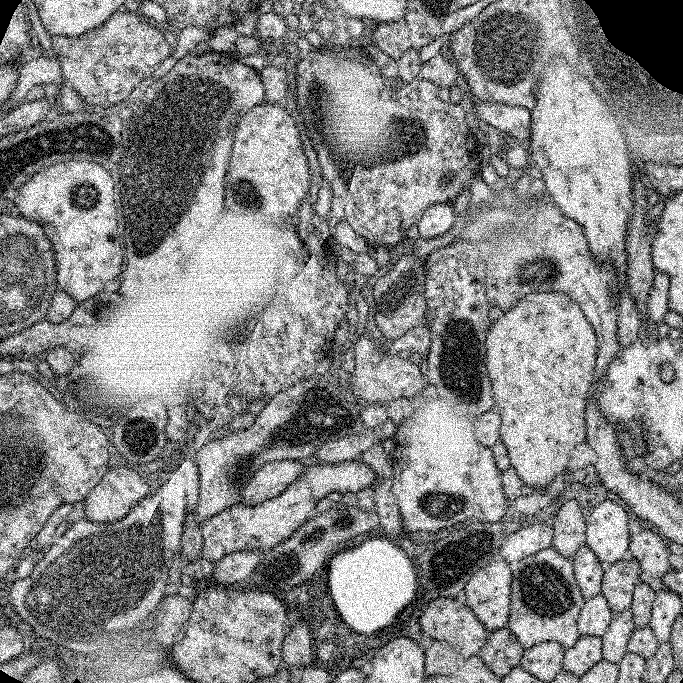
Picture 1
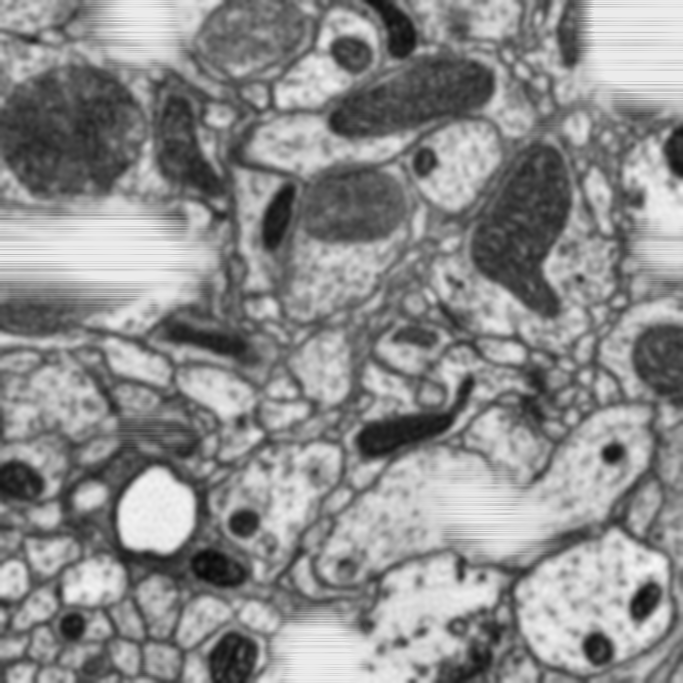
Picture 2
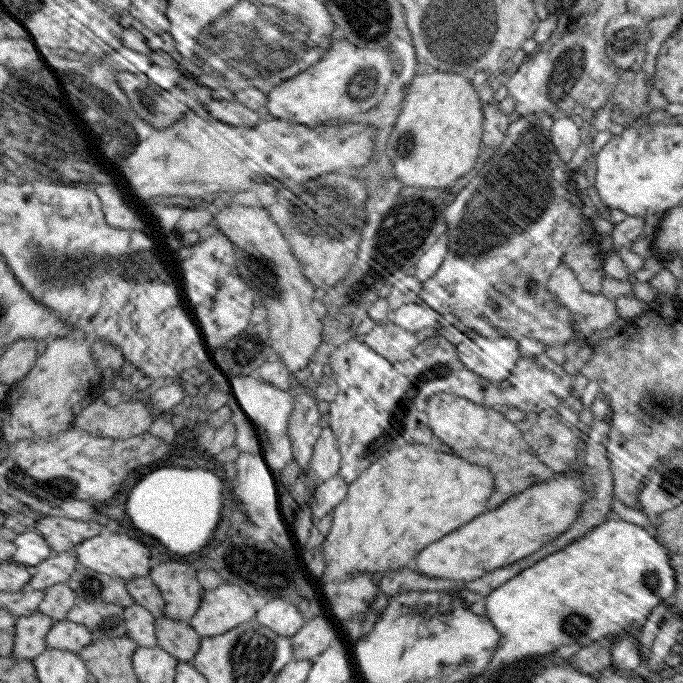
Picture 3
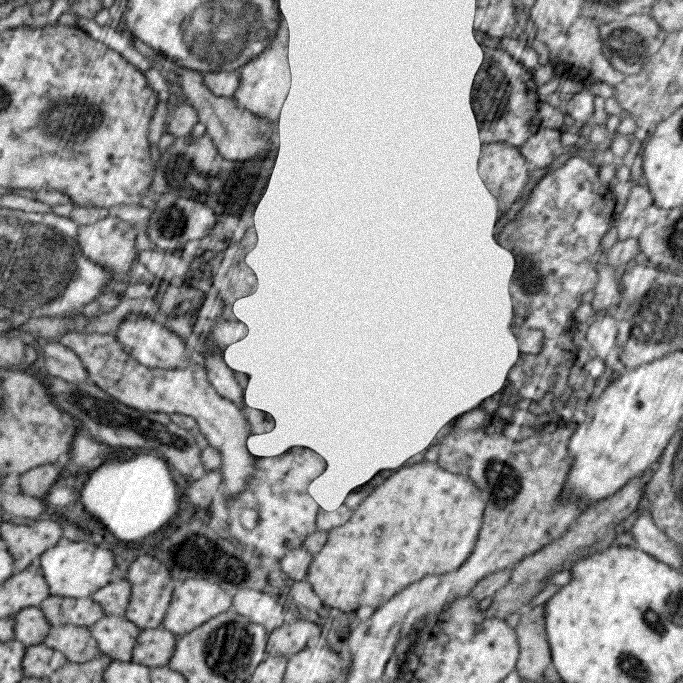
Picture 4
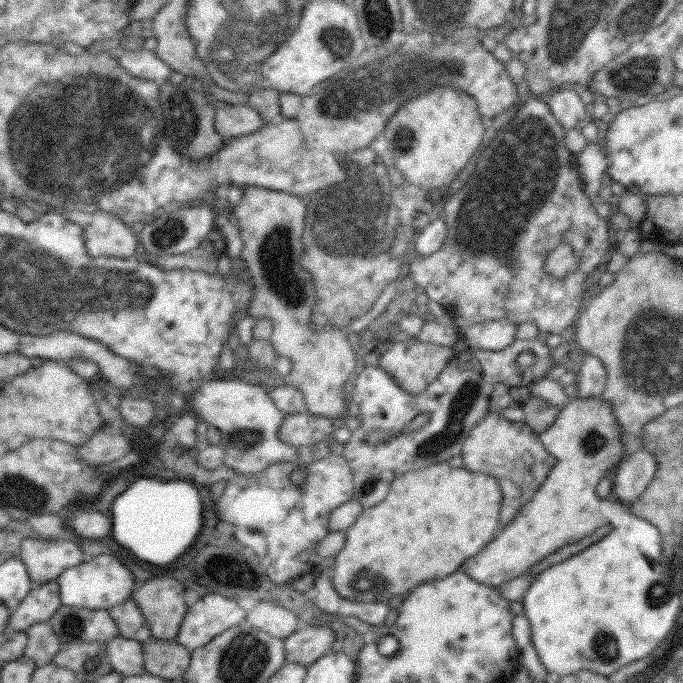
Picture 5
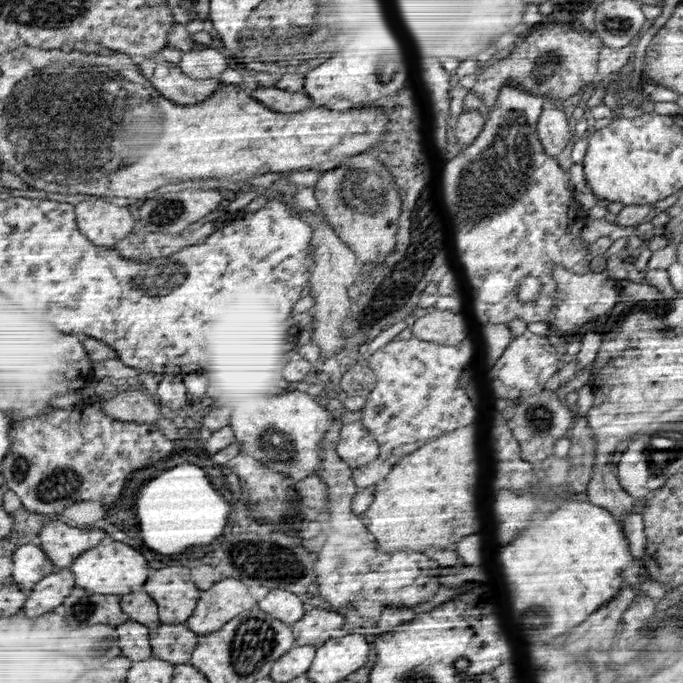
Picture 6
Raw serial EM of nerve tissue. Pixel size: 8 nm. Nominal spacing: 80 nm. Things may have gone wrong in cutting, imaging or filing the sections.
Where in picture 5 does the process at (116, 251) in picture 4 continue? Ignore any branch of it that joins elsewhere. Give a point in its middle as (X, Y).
(107, 237)

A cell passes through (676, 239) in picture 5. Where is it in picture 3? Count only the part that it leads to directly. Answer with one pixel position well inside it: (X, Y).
(679, 227)

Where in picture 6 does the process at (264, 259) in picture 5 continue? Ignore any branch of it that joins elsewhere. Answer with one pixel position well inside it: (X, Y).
(336, 268)

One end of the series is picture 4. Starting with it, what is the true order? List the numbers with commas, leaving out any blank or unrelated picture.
4, 1, 2, 5, 3, 6

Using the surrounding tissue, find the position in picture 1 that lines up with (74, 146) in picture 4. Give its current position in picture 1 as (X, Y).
(25, 471)

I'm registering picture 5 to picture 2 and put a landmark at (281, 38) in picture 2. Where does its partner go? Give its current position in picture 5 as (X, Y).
(262, 20)

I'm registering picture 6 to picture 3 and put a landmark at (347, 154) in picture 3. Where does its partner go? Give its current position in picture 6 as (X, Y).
(380, 135)

